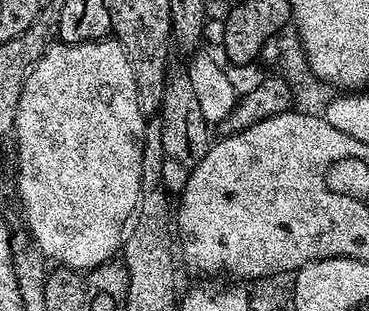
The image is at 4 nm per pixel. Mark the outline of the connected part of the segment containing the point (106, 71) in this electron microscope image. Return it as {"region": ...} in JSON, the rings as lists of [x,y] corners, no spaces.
{"region":[[[115,37],[101,38],[98,42],[66,42],[53,44],[33,66],[18,100],[16,109],[16,164],[18,173],[16,184],[18,199],[24,205],[24,218],[28,221],[27,233],[31,234],[36,247],[44,253],[49,263],[59,264],[69,270],[93,270],[105,262],[115,259],[124,240],[124,225],[138,204],[136,199],[137,178],[142,176],[142,156],[144,155],[144,127],[146,116],[138,108],[138,88],[134,80],[132,62],[126,56],[122,44]]]}

